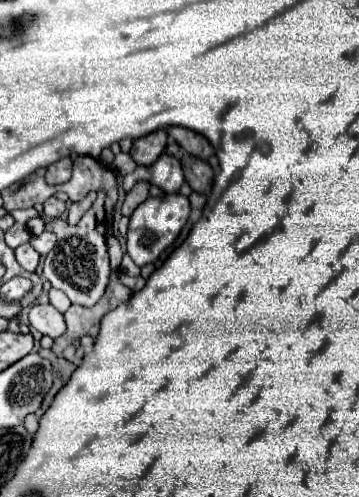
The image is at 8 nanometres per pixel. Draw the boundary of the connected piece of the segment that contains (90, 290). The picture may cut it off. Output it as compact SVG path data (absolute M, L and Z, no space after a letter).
M98 191L96 203L84 213L84 217L74 227L70 227L64 217L52 219L45 225L47 231L58 237L58 243L44 259L44 267L42 267L44 277L52 283L52 287L64 291L72 303L82 305L82 307L96 305L102 299L104 289L108 285L110 263L108 263L108 253L106 253L108 223L106 223L104 209L105 198L106 194Z

